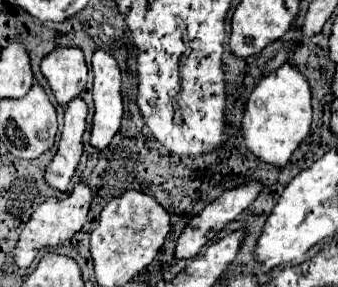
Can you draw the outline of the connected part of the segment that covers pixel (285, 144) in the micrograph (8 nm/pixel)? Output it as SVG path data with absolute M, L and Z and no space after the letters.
M287 63L275 75L263 77L261 83L249 95L241 117L247 153L251 153L255 159L263 163L283 169L291 153L297 149L297 145L305 139L305 135L311 129L311 113L313 111L309 83L301 75L301 71L295 69L295 65Z

